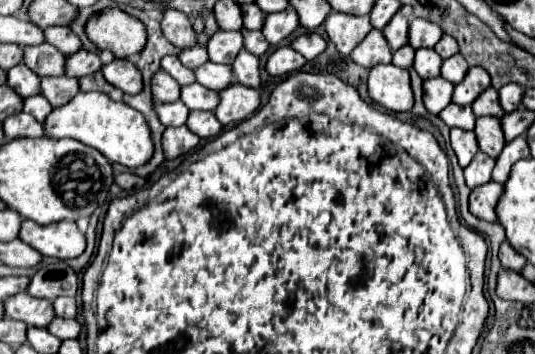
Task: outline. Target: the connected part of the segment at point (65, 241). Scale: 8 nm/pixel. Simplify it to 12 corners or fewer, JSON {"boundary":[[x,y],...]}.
{"boundary":[[23,220],[19,238],[43,256],[77,258],[87,246],[73,220]]}

